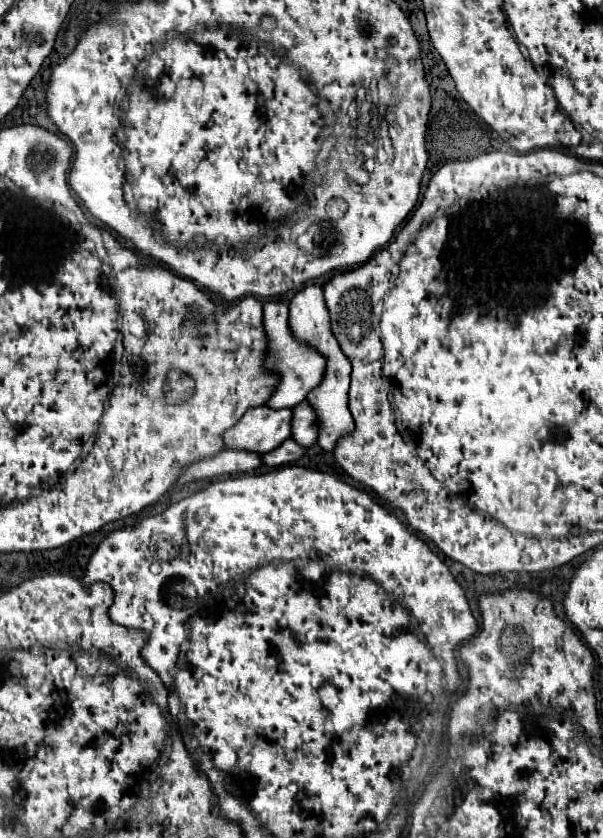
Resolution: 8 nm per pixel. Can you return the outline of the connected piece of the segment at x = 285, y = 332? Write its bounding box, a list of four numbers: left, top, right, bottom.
[263,302,327,408]

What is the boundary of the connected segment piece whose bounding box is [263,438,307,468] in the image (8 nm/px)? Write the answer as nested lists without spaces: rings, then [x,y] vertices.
[[[293,438],[285,440],[279,448],[275,448],[269,454],[263,454],[263,464],[277,468],[277,466],[285,466],[285,464],[293,464],[297,462],[303,454],[307,452],[307,448],[303,448],[301,444],[297,444]]]

